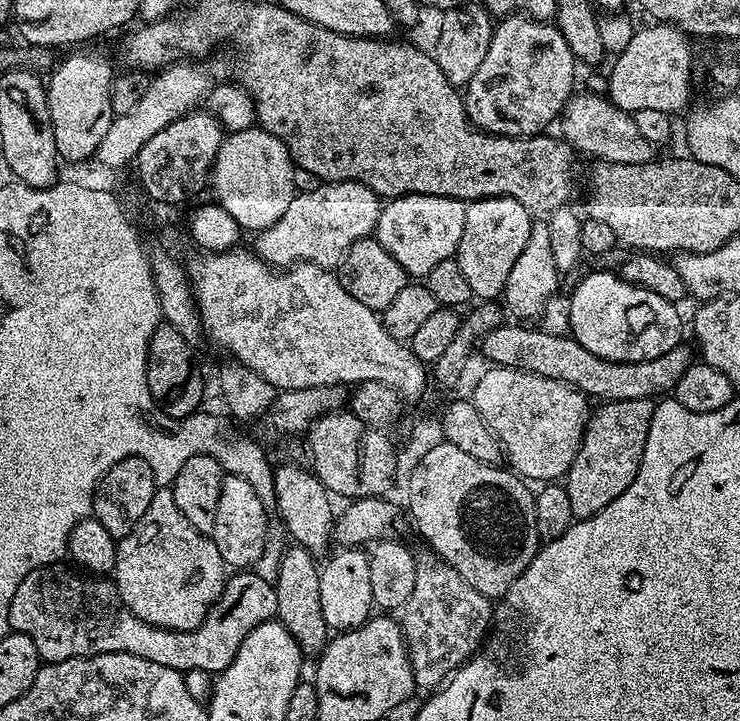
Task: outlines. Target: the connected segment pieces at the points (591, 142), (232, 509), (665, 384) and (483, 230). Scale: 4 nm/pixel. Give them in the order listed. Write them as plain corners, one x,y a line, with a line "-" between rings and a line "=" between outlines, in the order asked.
585,90
573,95
564,107
563,120
563,139
567,140
577,153
589,152
590,155
596,156
592,158
623,164
645,164
654,158
654,146
646,142
646,137
638,130
635,115
622,111
604,96
594,96
=
225,475
218,493
218,514
214,514
214,530
210,535
229,569
248,570
258,564
270,543
268,511
262,498
258,498
258,490
254,490
246,478
=
516,322
505,323
484,336
478,345
479,351
484,351
489,365
521,368
523,372
533,372
546,378
561,380
589,398
597,396
597,401
600,402
652,400
663,397
675,389
678,378
682,378
682,374
686,374
688,367
694,363
694,352
692,356
687,343
684,342
666,350
666,354
658,354
658,358
650,358
646,362
614,362
598,358
598,354
590,354
590,350
586,350
586,346
572,339
571,335
555,336
552,332
539,332
532,327
536,326
521,326
=
495,196
474,200
467,205
462,242
458,242
454,258
470,285
473,297
492,302
503,293
506,278
510,278
510,269
514,262
518,262
518,254
522,254
526,238
530,238
533,223
533,213
514,198

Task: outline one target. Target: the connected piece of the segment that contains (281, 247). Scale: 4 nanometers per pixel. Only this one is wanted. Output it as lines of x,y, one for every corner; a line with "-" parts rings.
347,180
341,184
322,182
316,190
310,193
297,192
292,197
290,206
286,206
286,214
274,222
274,226
264,229
255,237
254,251
261,260
284,270
294,264
316,264
320,268
335,269
340,260
362,238
372,236
376,231
376,223
380,217
382,207
381,197
374,194
365,184

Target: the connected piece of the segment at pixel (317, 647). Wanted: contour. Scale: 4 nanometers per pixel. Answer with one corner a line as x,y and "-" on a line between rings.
299,546
285,547
280,557
280,565
278,565
274,583
276,585
276,597
278,598
278,606
276,607
275,619
284,624
286,630
290,632
296,640
300,649
305,653
319,653
324,645
330,639
330,629
326,622
326,617
322,612
322,591
319,585
321,569
316,564
317,557
313,553
307,552

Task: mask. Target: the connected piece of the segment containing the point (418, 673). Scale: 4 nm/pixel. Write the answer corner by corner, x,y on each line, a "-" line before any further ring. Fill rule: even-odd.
424,550
416,556
414,570
414,591
406,598
398,616
400,628
404,631
404,644
408,647
410,666
417,689
435,690
463,666
471,656
481,651
482,645
494,624
494,604
489,597
478,594
454,566
450,566
441,556
431,550

